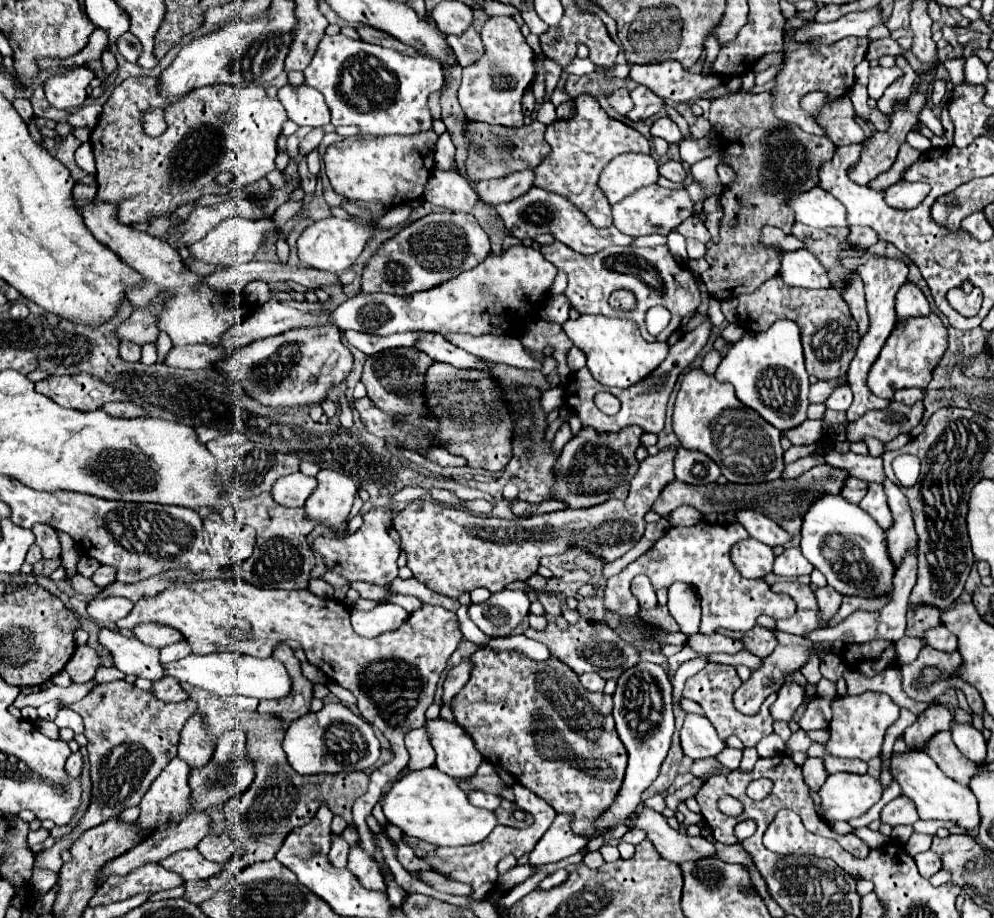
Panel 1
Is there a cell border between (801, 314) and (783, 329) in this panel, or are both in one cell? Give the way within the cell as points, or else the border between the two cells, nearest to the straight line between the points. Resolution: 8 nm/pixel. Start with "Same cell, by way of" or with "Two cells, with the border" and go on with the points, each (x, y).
Two cells, with the border (746, 331), (766, 331), (776, 320), (794, 320), (800, 327), (805, 367), (809, 375)

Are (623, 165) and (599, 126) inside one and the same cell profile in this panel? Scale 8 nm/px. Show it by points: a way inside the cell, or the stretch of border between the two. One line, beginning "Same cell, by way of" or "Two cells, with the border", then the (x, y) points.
Two cells, with the border (611, 205), (598, 184), (603, 169), (614, 158), (622, 154), (649, 153)

